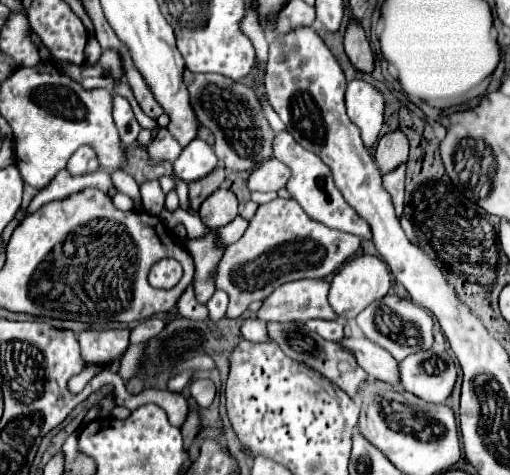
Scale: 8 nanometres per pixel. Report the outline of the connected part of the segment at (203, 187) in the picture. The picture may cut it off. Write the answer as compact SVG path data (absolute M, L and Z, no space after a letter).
M218 165L216 171L210 171L206 177L190 183L188 187L190 187L190 205L192 205L192 209L198 209L200 203L224 183L224 179L226 179L226 169L222 165Z

